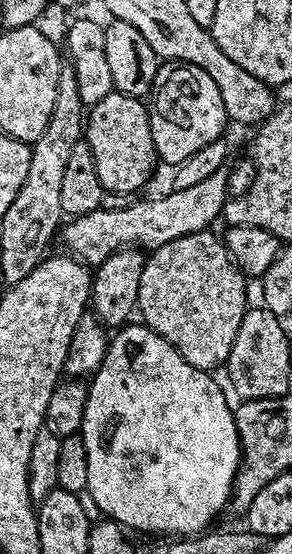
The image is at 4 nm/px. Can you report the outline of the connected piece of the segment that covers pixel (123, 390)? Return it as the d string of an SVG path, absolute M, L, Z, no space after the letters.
M127 323L109 341L104 362L89 381L82 419L80 435L84 450L88 450L86 492L102 514L127 529L163 532L166 538L205 533L221 514L222 507L231 503L234 479L242 462L234 408L210 372L184 362L171 344L145 324Z

